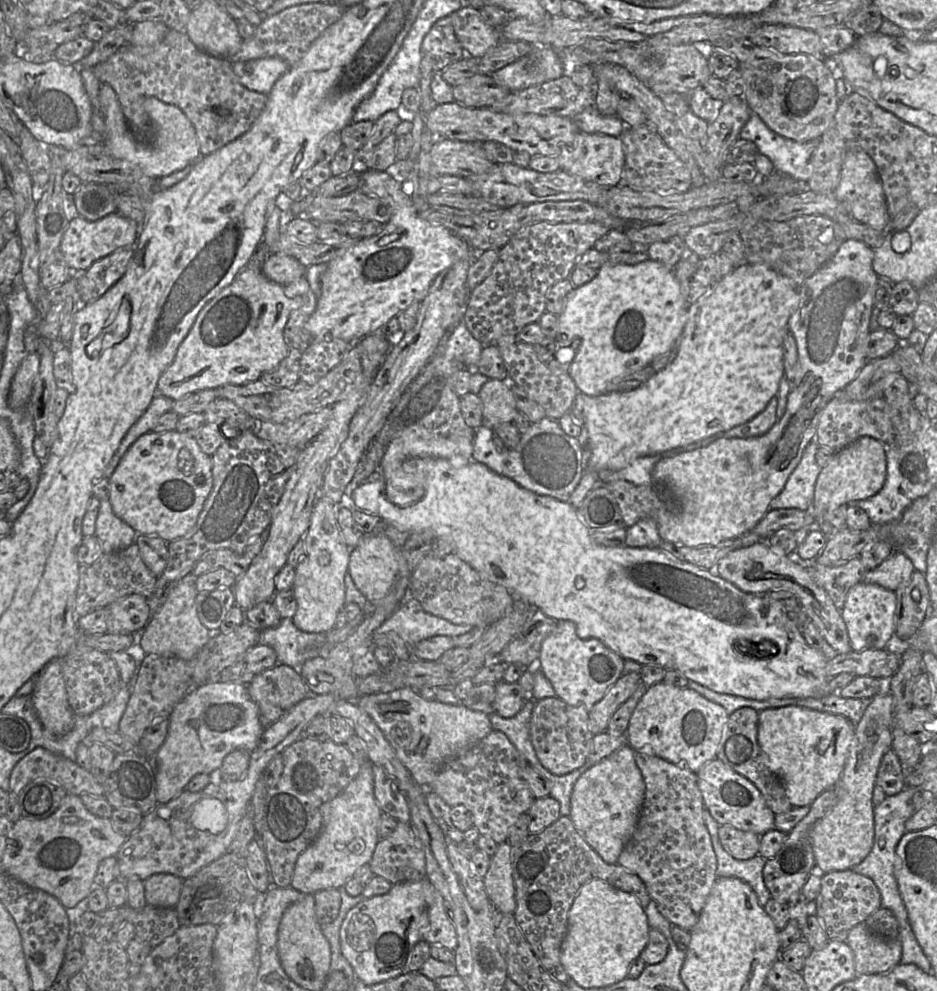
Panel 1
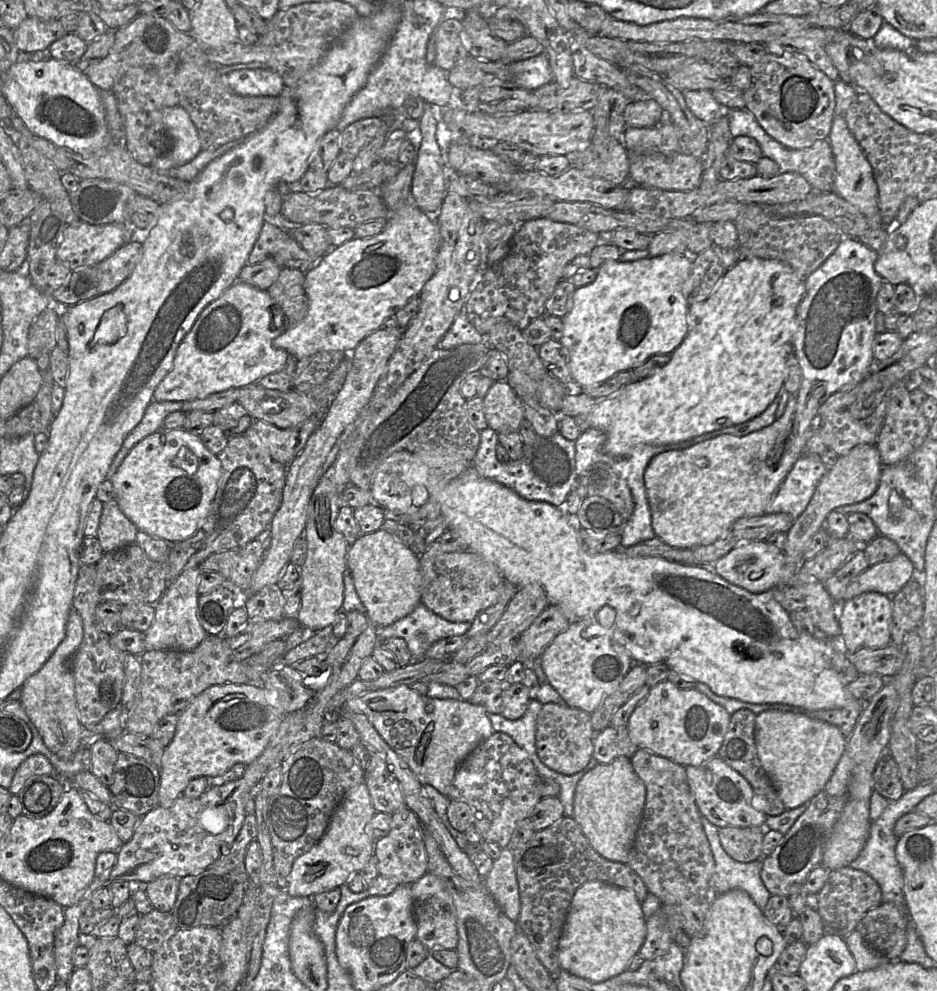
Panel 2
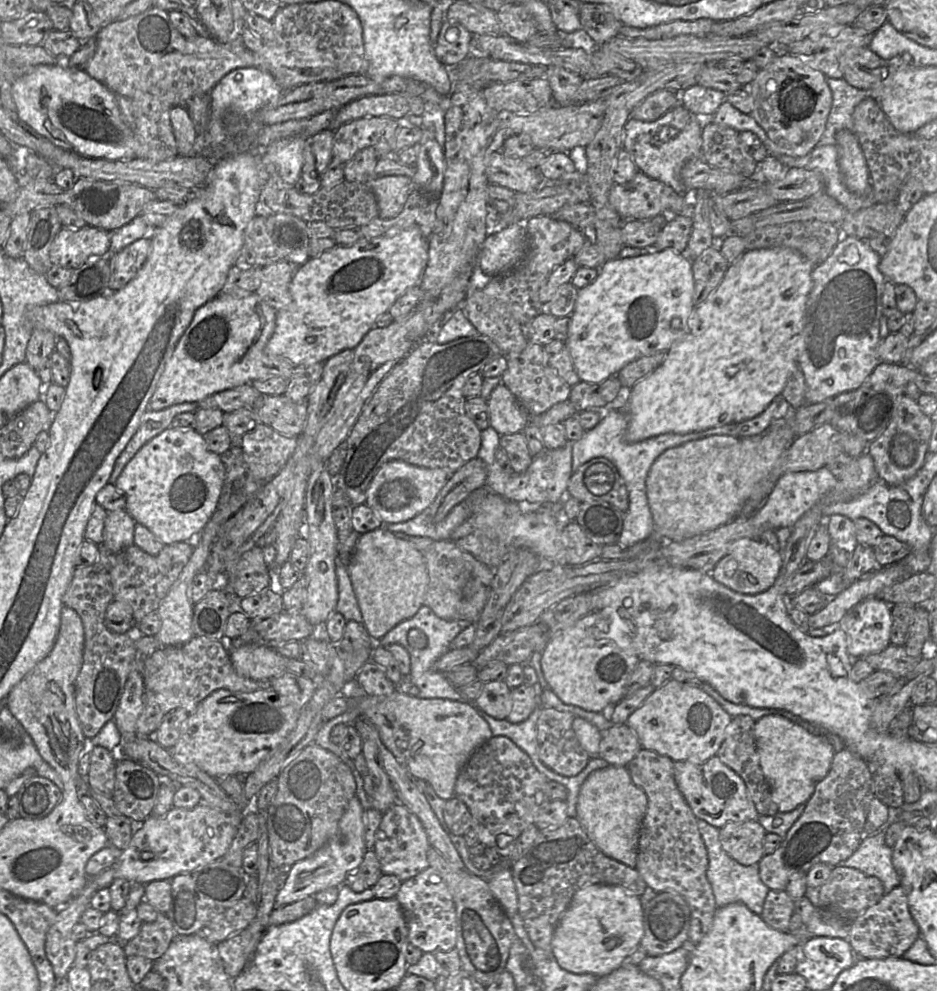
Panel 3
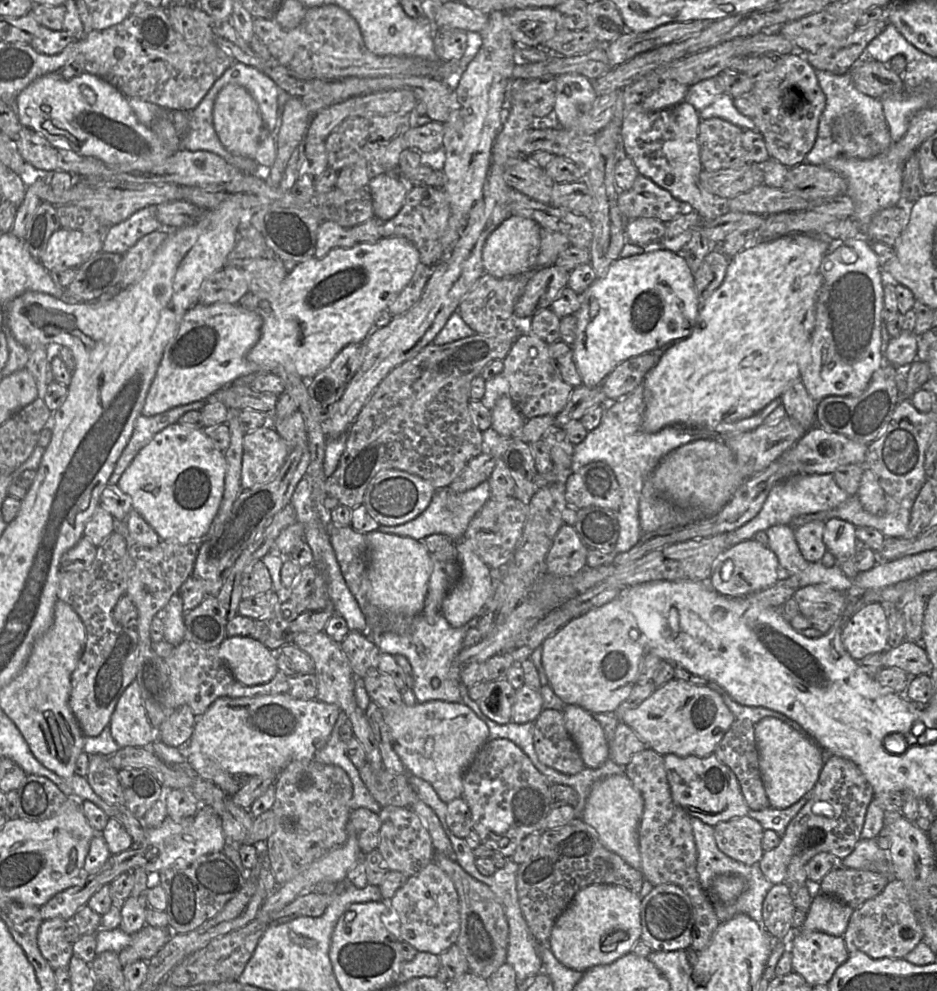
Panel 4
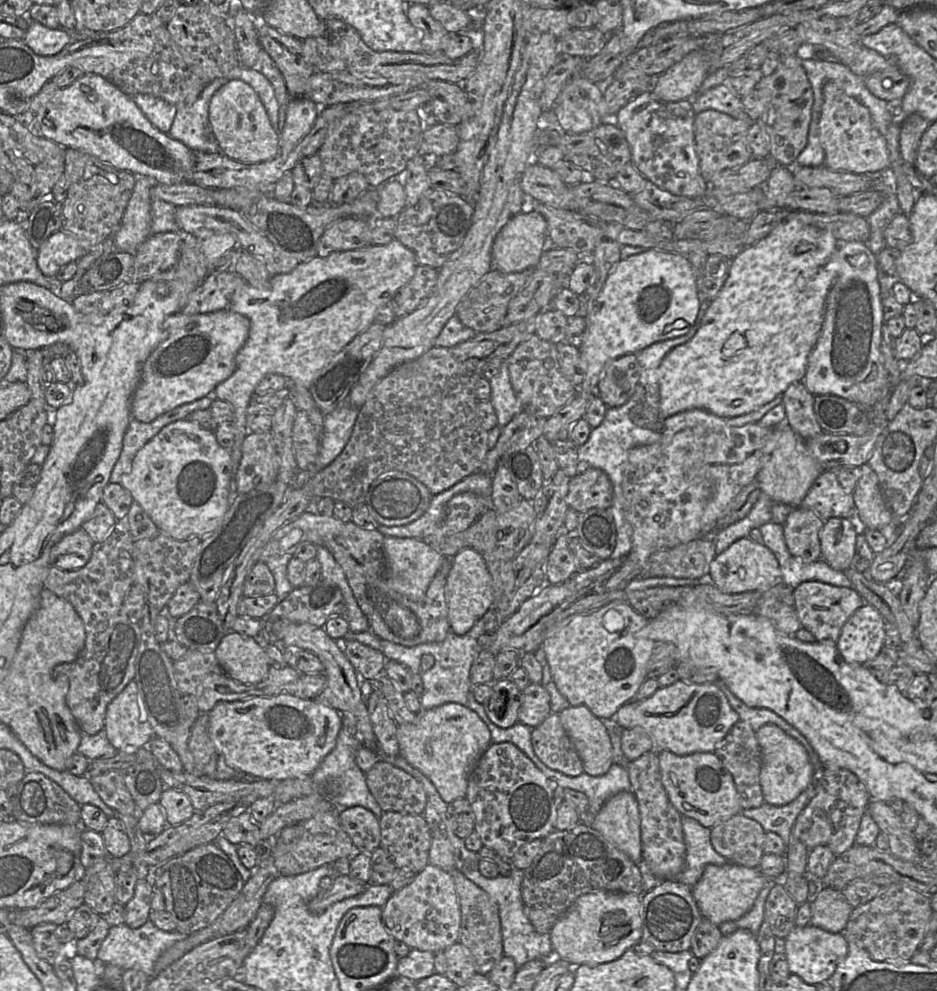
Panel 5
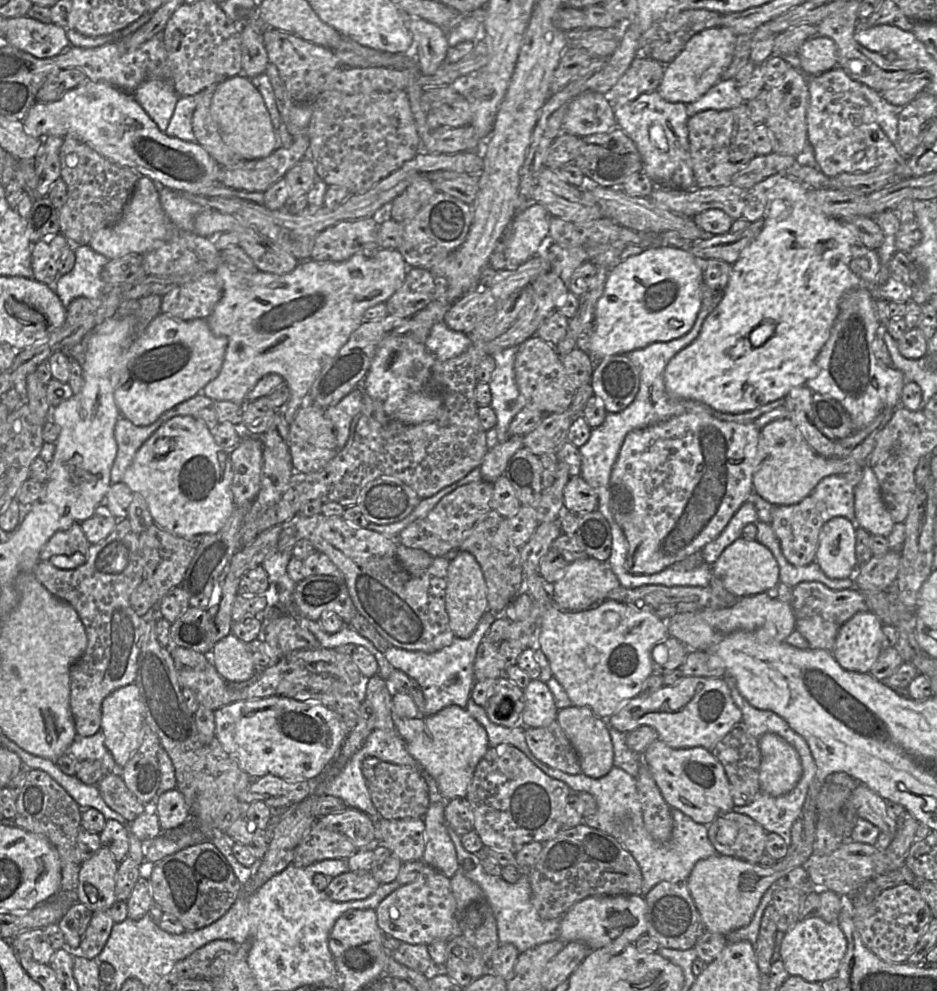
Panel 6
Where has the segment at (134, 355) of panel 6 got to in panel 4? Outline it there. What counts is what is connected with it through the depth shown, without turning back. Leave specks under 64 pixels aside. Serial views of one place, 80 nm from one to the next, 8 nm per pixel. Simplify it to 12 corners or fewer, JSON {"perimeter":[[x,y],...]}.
{"perimeter":[[196,304],[166,346],[141,415],[207,401],[252,375],[262,317]]}

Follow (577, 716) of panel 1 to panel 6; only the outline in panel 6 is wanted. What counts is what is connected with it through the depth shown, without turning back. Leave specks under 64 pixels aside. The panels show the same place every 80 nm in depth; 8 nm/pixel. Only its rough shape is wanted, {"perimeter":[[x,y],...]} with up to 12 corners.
{"perimeter":[[557,720],[526,728],[534,757],[571,775],[578,755]]}

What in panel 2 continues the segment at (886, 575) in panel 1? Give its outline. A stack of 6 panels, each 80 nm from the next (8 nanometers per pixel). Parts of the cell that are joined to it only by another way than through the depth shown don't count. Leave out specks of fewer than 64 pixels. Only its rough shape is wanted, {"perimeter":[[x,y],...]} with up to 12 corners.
{"perimeter":[[900,553],[847,586],[845,603],[866,592],[893,596],[915,576]]}

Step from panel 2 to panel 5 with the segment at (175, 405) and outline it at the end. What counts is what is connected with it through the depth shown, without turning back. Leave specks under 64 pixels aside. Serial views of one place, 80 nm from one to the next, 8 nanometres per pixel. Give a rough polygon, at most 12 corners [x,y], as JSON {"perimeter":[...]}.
{"perimeter":[[212,396],[180,405],[150,423],[132,418],[109,482],[120,484],[137,452],[164,426],[209,409]]}

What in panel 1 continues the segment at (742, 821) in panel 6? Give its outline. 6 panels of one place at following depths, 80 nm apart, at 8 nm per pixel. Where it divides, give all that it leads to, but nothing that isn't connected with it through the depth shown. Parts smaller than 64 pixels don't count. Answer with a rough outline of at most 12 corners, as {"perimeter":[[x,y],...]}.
{"perimeter":[[720,825],[718,837],[737,860],[759,853],[761,835]]}

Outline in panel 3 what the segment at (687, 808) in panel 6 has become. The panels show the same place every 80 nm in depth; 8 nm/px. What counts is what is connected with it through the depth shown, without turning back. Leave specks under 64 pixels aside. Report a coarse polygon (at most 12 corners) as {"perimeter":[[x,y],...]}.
{"perimeter":[[715,755],[676,761],[697,819],[720,829],[759,816],[742,778]]}

